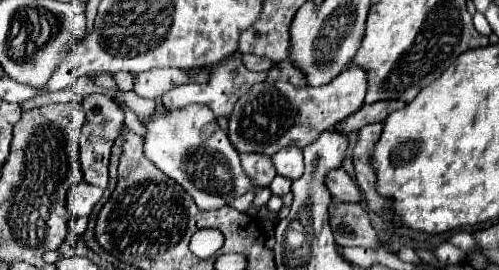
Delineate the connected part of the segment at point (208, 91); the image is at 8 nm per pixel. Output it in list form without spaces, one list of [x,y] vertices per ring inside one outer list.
[[[229,60],[229,62],[223,62],[219,66],[213,68],[211,72],[211,80],[205,82],[205,84],[181,84],[181,86],[175,86],[171,92],[165,94],[165,106],[169,110],[181,110],[189,104],[203,104],[207,108],[213,110],[215,118],[229,118],[231,116],[231,110],[235,108],[235,100],[239,100],[239,96],[247,94],[247,90],[251,90],[253,84],[257,82],[263,82],[267,78],[267,72],[251,72],[245,68],[245,64],[241,60]]]

